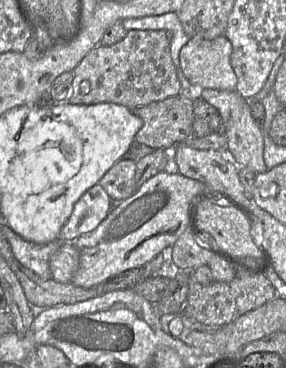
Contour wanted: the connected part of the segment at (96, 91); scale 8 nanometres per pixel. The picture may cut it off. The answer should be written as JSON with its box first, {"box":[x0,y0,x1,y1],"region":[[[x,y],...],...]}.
{"box":[69,30,182,109],"region":[[[130,30],[128,31],[125,38],[116,44],[113,44],[111,46],[104,46],[100,44],[96,46],[82,59],[82,61],[78,64],[78,66],[73,70],[74,79],[72,82],[72,94],[71,94],[71,97],[69,98],[69,103],[77,104],[77,105],[115,103],[115,104],[123,105],[129,109],[134,109],[139,106],[144,106],[152,102],[161,101],[166,98],[181,94],[182,92],[181,84],[178,79],[177,72],[169,52],[170,41],[171,41],[171,33],[165,30]]]}

